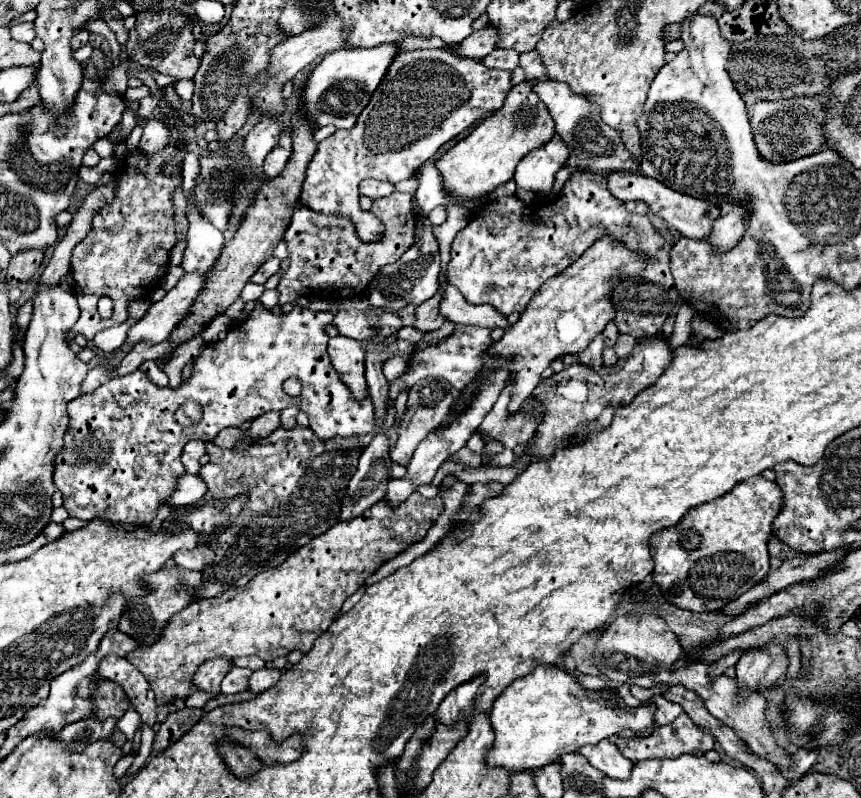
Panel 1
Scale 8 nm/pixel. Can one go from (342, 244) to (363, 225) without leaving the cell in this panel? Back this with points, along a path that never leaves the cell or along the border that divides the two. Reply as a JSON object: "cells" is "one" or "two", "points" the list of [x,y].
{"cells":"two","points":[[339,216],[347,217],[353,222],[361,241],[372,243],[383,236],[385,226],[378,217],[370,215]]}

